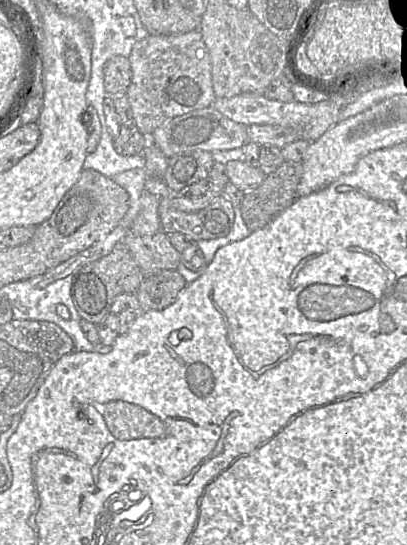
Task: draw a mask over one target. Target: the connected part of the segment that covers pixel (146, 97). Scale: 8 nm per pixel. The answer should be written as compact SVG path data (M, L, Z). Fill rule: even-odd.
M199 29L181 34L148 35L133 45L128 59L132 77L126 96L134 124L146 136L167 120L212 106L216 99L210 55Z

